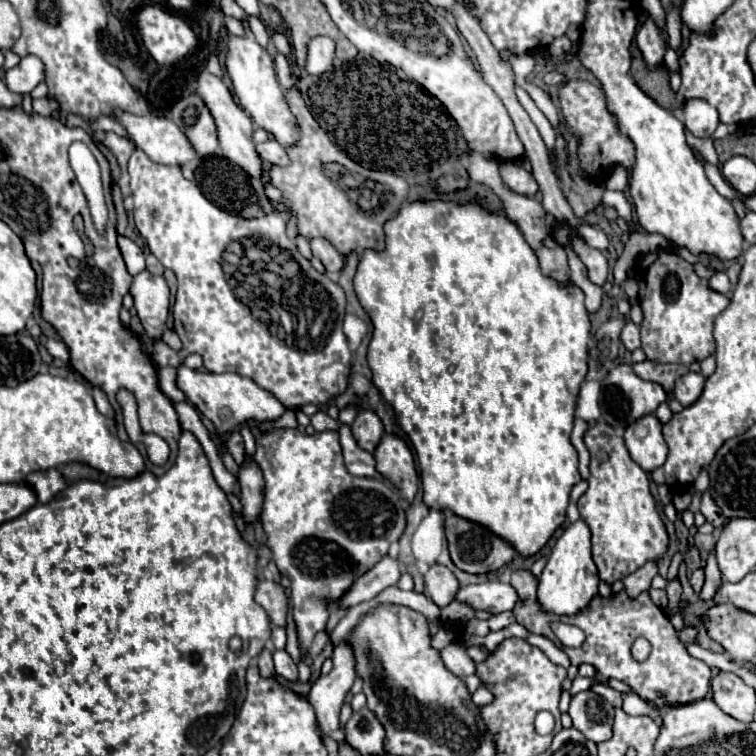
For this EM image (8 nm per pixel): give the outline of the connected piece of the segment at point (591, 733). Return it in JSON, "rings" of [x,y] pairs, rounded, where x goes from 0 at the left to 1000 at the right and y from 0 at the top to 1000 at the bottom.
{"rings":[[[767,915],[757,921],[751,944],[759,963],[765,963],[778,979],[786,979],[788,984],[807,979],[812,937],[802,923],[786,915]]]}

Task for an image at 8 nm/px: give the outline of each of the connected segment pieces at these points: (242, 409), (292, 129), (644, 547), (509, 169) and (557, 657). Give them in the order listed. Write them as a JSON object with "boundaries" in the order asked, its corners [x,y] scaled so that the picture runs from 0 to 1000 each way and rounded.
{"boundaries":[[[[238,484],[235,513],[249,524],[249,529],[262,540],[262,545],[267,545],[286,563],[288,587],[299,587],[296,574],[307,571],[315,561],[323,561],[331,553],[344,558],[360,558],[360,556],[368,556],[378,542],[376,537],[370,537],[370,532],[362,526],[360,519],[344,513],[336,503],[317,495],[307,495],[307,492],[280,495],[280,492],[265,492],[249,484]]],[[[317,26],[323,34],[323,48],[310,48],[310,45],[299,45],[299,95],[307,106],[310,114],[310,124],[315,130],[315,138],[328,148],[328,153],[349,172],[354,172],[357,177],[362,177],[362,183],[373,190],[373,193],[384,193],[389,190],[389,185],[394,185],[394,164],[384,148],[384,143],[376,135],[373,127],[373,116],[368,114],[365,98],[362,98],[362,82],[360,74],[352,71],[333,40],[328,26]]],[[[796,556],[772,571],[772,587],[780,595],[778,648],[765,661],[770,688],[783,704],[783,735],[794,765],[802,770],[825,767],[857,741],[873,741],[884,725],[881,698],[868,677],[857,646],[857,627],[836,608],[825,579]]],[[[667,214],[667,217],[661,217],[661,230],[664,230],[664,238],[672,243],[672,249],[685,257],[706,259],[712,254],[709,238],[693,222],[685,222],[680,217]]],[[[701,839],[701,841],[698,841],[698,849],[701,849],[701,852],[706,852],[706,854],[712,854],[712,857],[725,868],[725,873],[728,873],[728,876],[733,876],[733,878],[738,878],[738,881],[751,884],[751,868],[749,868],[738,854],[733,854],[722,841]]]]}

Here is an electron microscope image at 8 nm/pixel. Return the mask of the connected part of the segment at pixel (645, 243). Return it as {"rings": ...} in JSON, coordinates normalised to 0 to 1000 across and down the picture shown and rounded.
{"rings":[[[837,307],[825,327],[825,332],[819,340],[811,357],[812,376],[804,392],[815,393],[821,388],[820,374],[829,368],[832,356],[841,351],[843,339],[856,336],[872,329],[880,329],[885,319],[872,310],[856,310],[853,307]]]}

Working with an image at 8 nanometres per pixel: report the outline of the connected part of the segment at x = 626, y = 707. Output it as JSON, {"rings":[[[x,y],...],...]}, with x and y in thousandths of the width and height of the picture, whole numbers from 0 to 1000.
{"rings":[[[823,918],[823,937],[824,939],[833,946],[847,947],[847,946],[858,946],[865,947],[865,952],[870,958],[876,958],[876,950],[873,950],[873,940],[854,933],[852,927],[841,918]]]}

